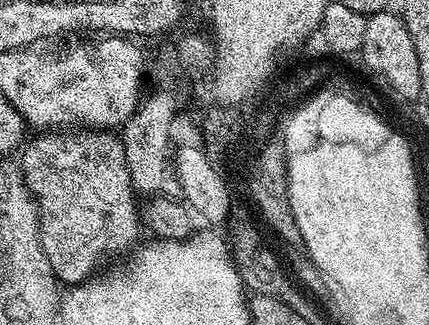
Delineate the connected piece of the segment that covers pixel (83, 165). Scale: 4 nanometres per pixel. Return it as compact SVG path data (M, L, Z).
M73 127L67 131L44 131L38 136L41 137L34 138L32 142L29 140L23 146L24 158L20 165L24 168L24 184L36 200L36 212L40 214L42 251L46 259L50 259L57 282L68 287L81 285L101 268L100 260L104 256L127 254L141 240L142 217L138 205L136 209L138 197L132 187L126 151L121 138L107 128Z

